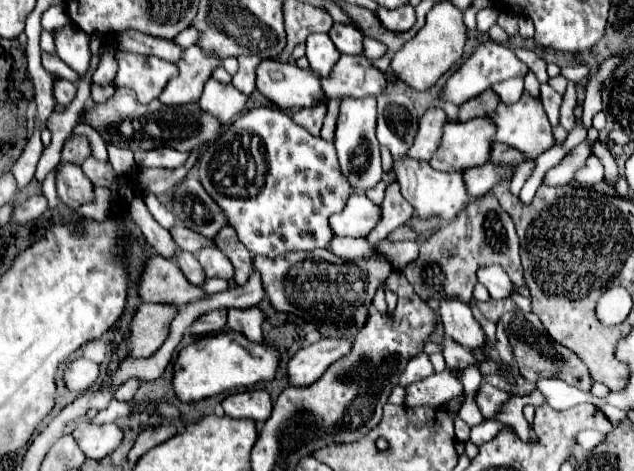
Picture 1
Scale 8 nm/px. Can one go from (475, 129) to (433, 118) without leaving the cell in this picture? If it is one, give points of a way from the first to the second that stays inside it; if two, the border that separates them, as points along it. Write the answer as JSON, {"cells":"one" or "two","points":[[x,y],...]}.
{"cells":"two","points":[[428,161],[436,153],[441,142],[443,127],[449,121]]}

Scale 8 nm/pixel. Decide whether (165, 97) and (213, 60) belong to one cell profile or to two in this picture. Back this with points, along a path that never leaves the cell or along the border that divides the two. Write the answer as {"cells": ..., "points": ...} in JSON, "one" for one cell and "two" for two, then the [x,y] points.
{"cells":"one","points":[[200,66]]}

